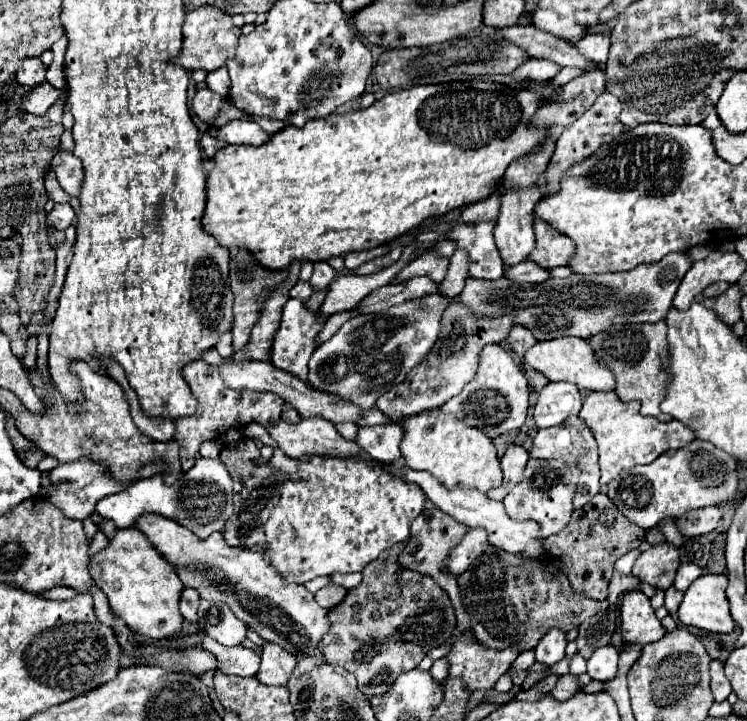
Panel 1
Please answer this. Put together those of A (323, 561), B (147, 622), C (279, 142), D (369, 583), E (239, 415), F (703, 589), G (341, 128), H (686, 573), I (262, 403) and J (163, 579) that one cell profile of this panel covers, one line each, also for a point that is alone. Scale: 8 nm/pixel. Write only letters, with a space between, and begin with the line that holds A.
A
B J
C G
D
E I
F
H

